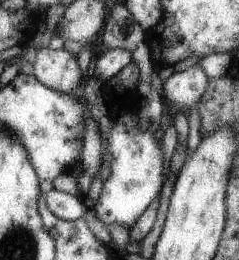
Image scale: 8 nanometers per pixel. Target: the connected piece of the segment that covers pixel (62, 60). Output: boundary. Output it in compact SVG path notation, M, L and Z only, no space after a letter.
M41 48L36 52L33 67L43 85L66 94L75 91L89 74L82 69L77 57L64 48Z

